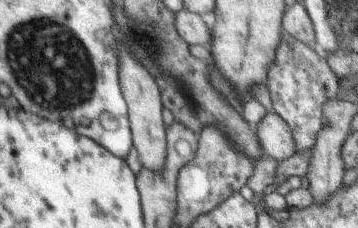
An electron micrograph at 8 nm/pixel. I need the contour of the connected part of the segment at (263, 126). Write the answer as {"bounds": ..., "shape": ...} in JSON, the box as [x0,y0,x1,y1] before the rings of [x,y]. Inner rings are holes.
{"bounds":[253,112,296,163],"shape":[[[266,112],[253,129],[258,135],[262,154],[277,163],[291,157],[296,151],[290,127],[277,114]]]}

